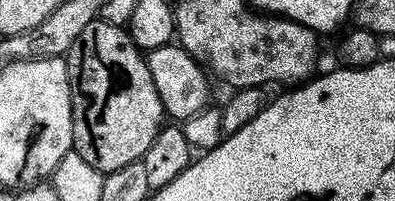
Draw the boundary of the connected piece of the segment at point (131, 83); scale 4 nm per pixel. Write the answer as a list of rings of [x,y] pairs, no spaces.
[[[95,20],[82,29],[66,55],[68,79],[72,89],[72,144],[82,160],[102,175],[126,168],[132,162],[143,159],[145,152],[154,144],[166,122],[164,105],[154,88],[148,59],[136,49],[127,29],[103,20]]]

